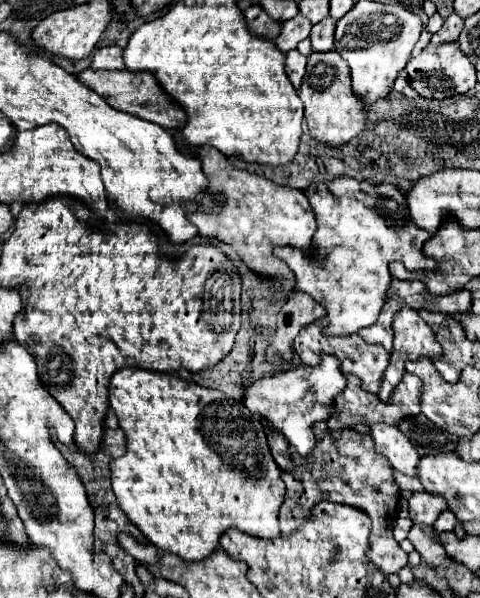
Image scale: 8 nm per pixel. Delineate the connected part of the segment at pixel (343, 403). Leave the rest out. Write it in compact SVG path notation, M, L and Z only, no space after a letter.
M348 376L348 386L342 394L338 394L338 406L336 416L330 418L328 428L330 430L342 430L352 428L356 424L372 426L378 420L386 424L398 424L400 420L408 416L418 416L420 412L420 394L422 394L422 382L416 376L410 376L408 382L416 382L416 408L404 408L408 396L400 396L396 402L382 402L378 396L362 390L362 380L358 376Z

